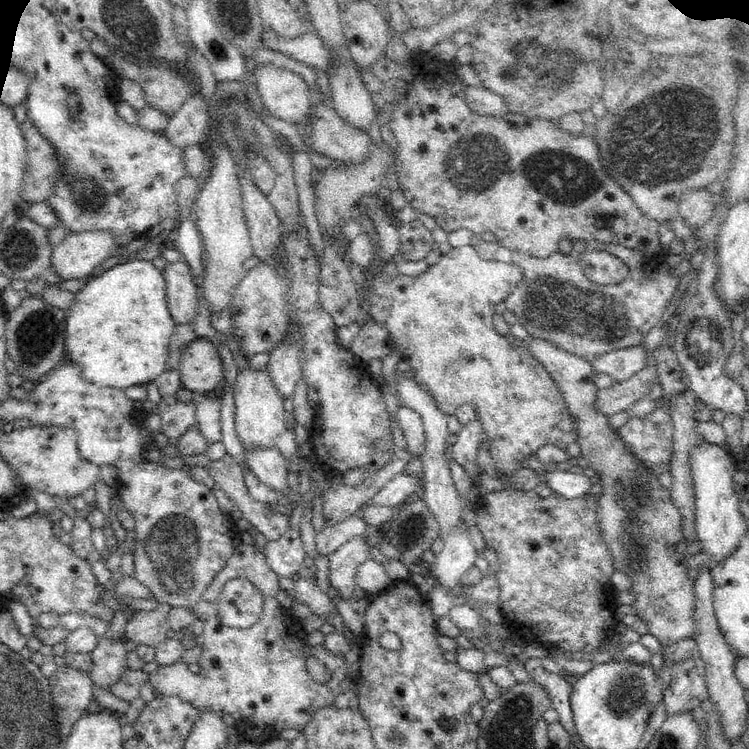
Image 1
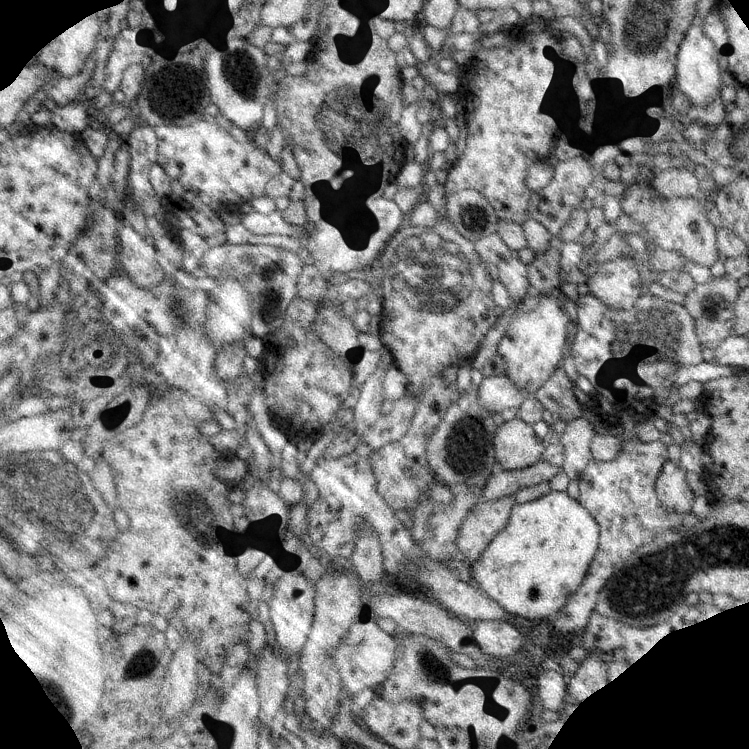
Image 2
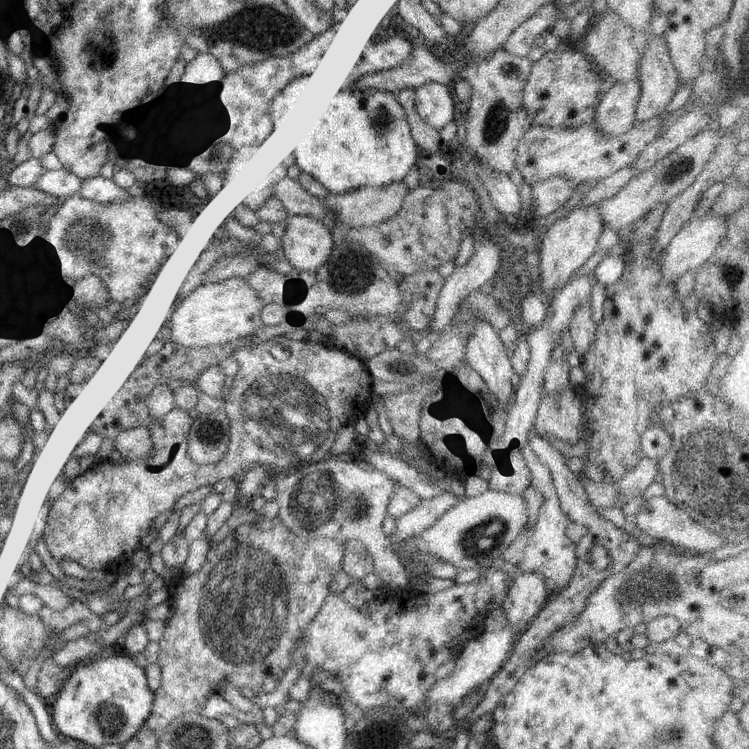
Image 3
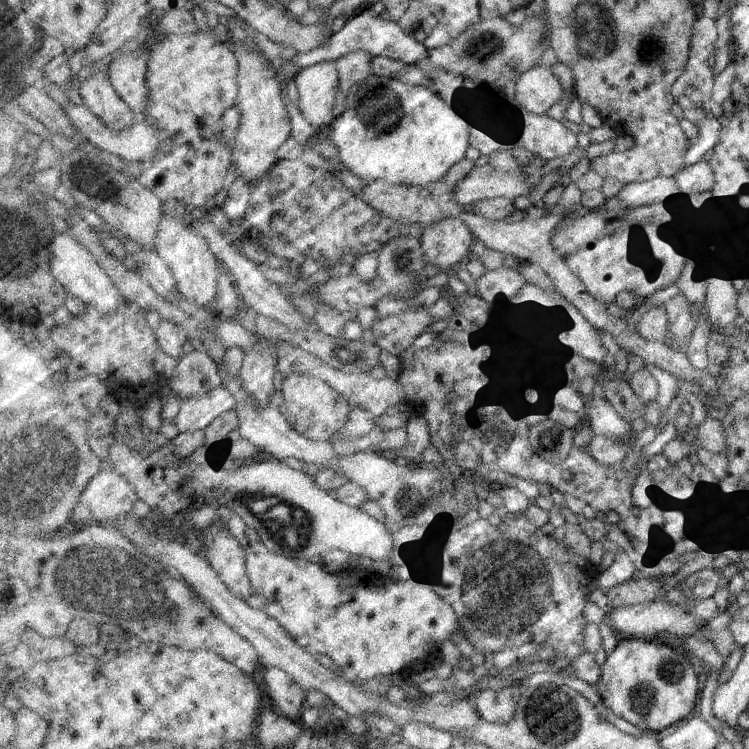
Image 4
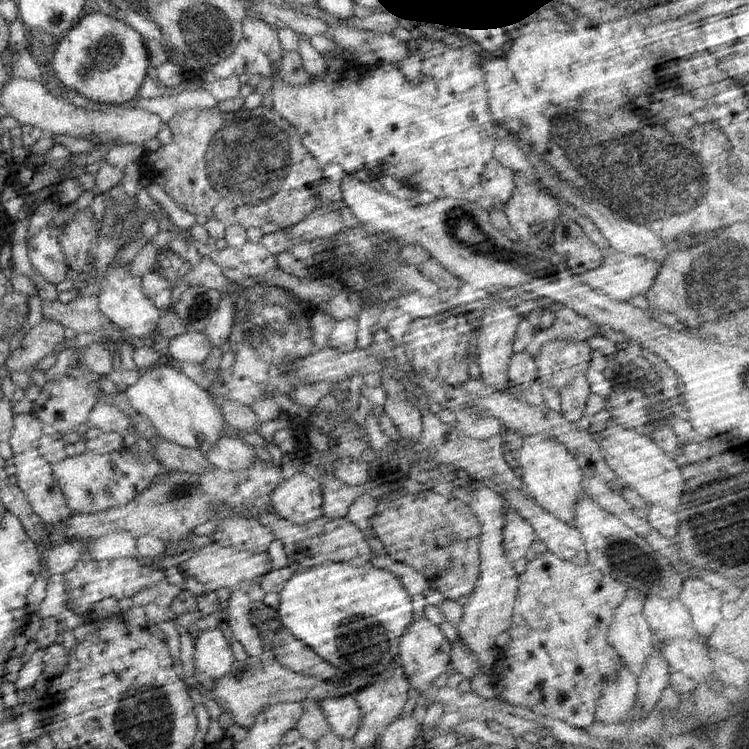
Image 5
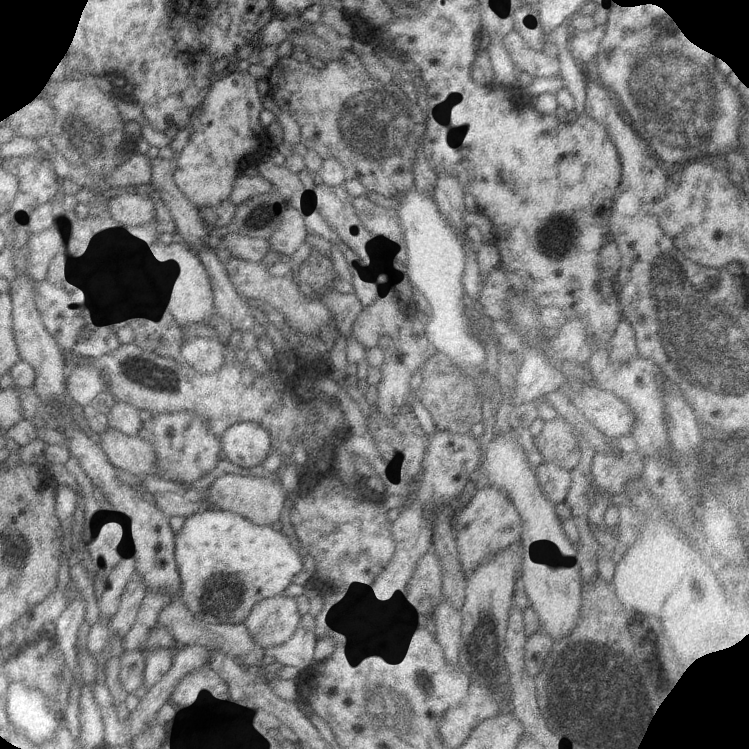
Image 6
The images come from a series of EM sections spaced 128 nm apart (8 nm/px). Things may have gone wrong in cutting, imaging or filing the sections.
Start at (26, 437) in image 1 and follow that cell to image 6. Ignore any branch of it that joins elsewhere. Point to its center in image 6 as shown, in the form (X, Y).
(108, 542)

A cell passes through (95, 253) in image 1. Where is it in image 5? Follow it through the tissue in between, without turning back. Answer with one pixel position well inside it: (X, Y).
(424, 654)

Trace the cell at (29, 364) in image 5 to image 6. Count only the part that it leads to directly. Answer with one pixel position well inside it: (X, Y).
(135, 170)

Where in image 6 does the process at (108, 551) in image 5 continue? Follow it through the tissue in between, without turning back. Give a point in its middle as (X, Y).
(83, 385)

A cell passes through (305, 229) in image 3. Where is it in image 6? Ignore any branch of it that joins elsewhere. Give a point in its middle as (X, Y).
(246, 445)

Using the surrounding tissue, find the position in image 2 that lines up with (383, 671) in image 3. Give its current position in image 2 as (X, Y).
(215, 150)

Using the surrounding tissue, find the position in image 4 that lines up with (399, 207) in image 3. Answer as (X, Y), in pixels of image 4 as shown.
(356, 192)

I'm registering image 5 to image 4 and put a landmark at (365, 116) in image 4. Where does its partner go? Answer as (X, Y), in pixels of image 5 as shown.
(375, 633)

